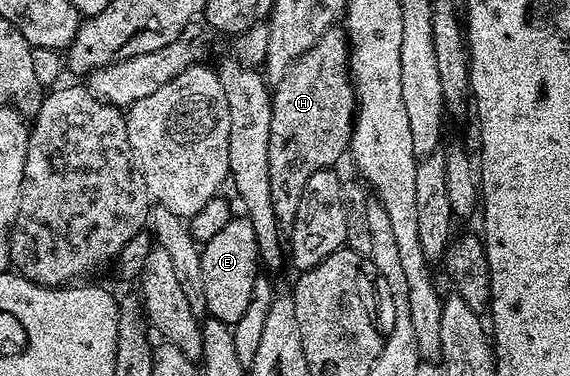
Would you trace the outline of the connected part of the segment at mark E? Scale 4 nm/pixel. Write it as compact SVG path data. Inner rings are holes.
M234 216L230 222L223 224L223 229L201 246L201 263L208 317L230 324L237 322L239 316L247 312L247 304L251 304L253 285L259 277L255 228L251 228L248 217Z

